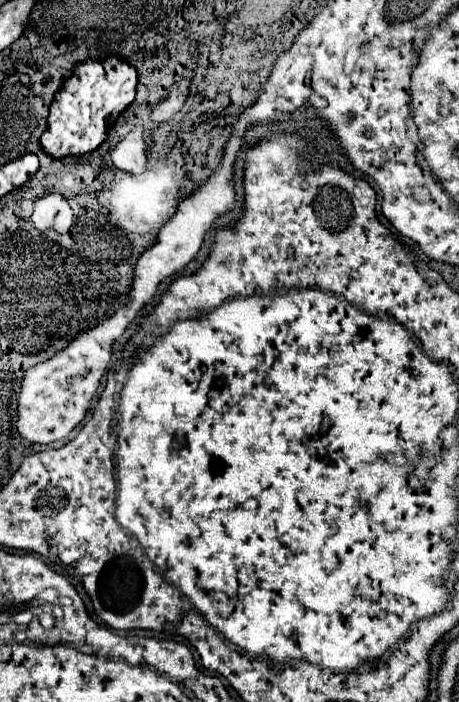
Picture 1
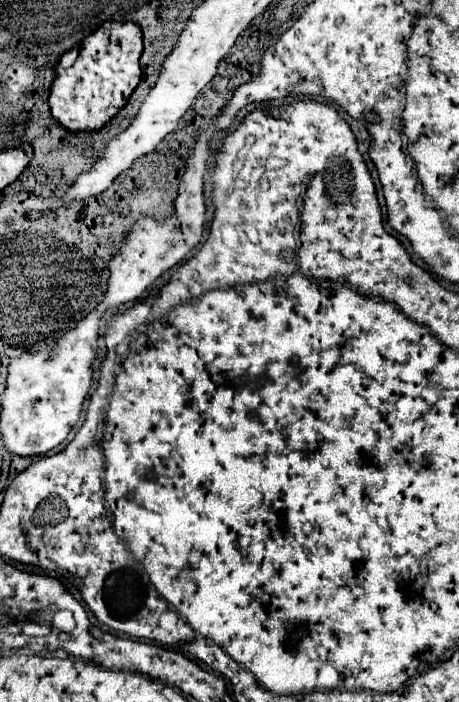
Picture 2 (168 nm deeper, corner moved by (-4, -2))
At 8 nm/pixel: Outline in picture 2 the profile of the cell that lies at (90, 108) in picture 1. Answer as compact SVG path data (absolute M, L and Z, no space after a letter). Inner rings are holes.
M104 23L82 45L64 53L56 67L56 79L50 89L52 117L68 131L100 131L110 119L114 119L136 85L142 79L140 69L142 31L134 23Z

